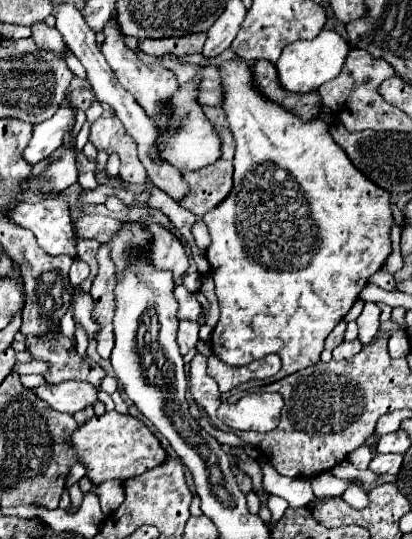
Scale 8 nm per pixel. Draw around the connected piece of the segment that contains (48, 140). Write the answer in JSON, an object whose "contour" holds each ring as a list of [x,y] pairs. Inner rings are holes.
{"contour":[[[59,106],[59,110],[49,120],[37,124],[33,130],[31,142],[23,152],[23,158],[27,162],[35,164],[35,162],[47,158],[55,148],[59,148],[63,144],[65,134],[75,124],[77,112],[79,110],[73,106]]]}

